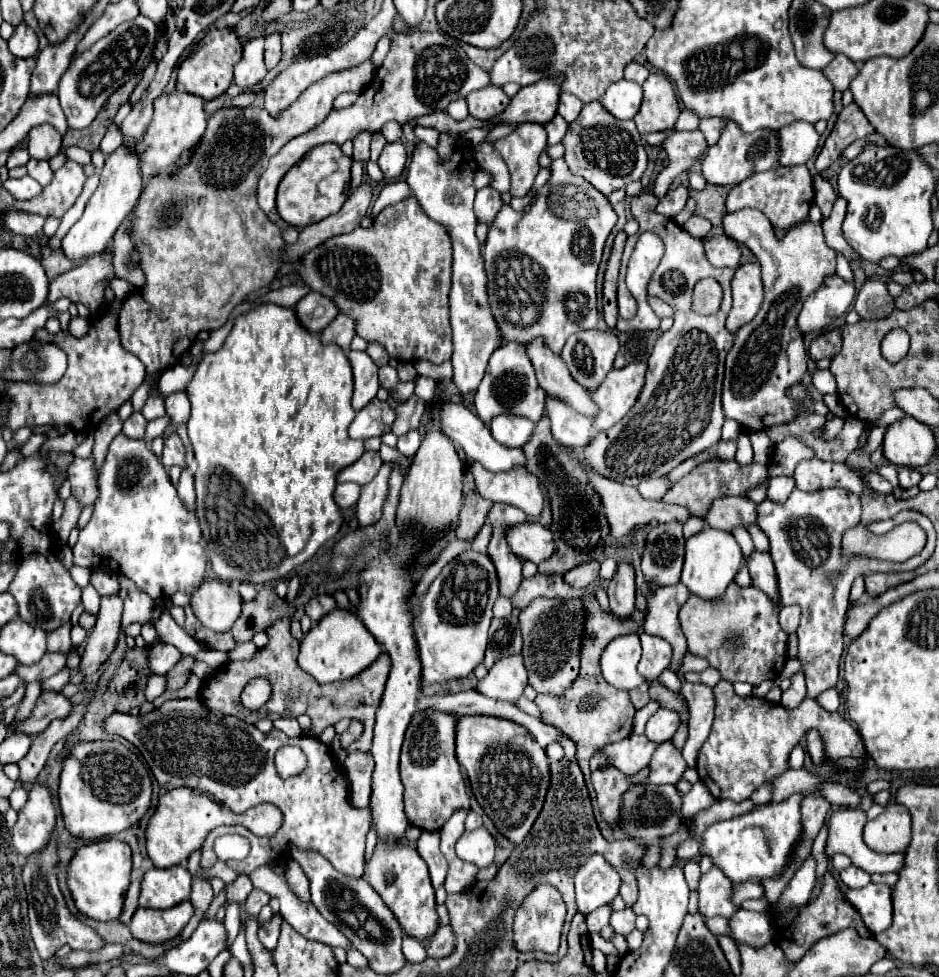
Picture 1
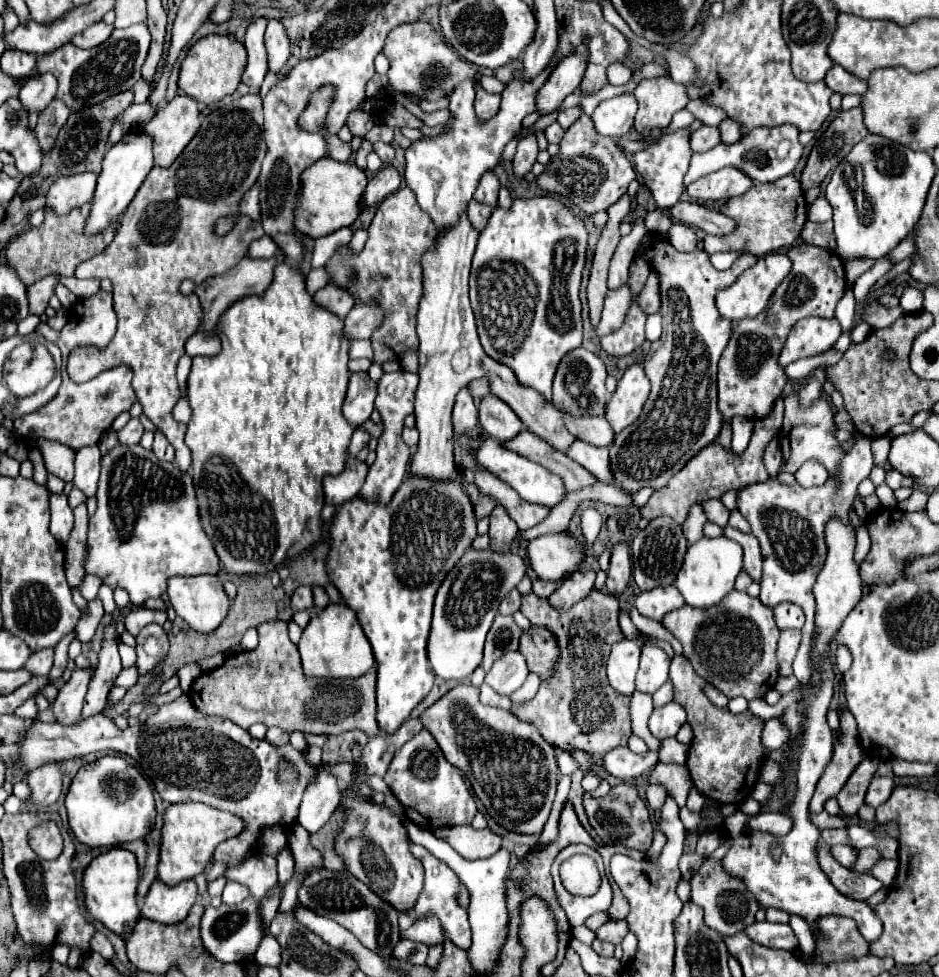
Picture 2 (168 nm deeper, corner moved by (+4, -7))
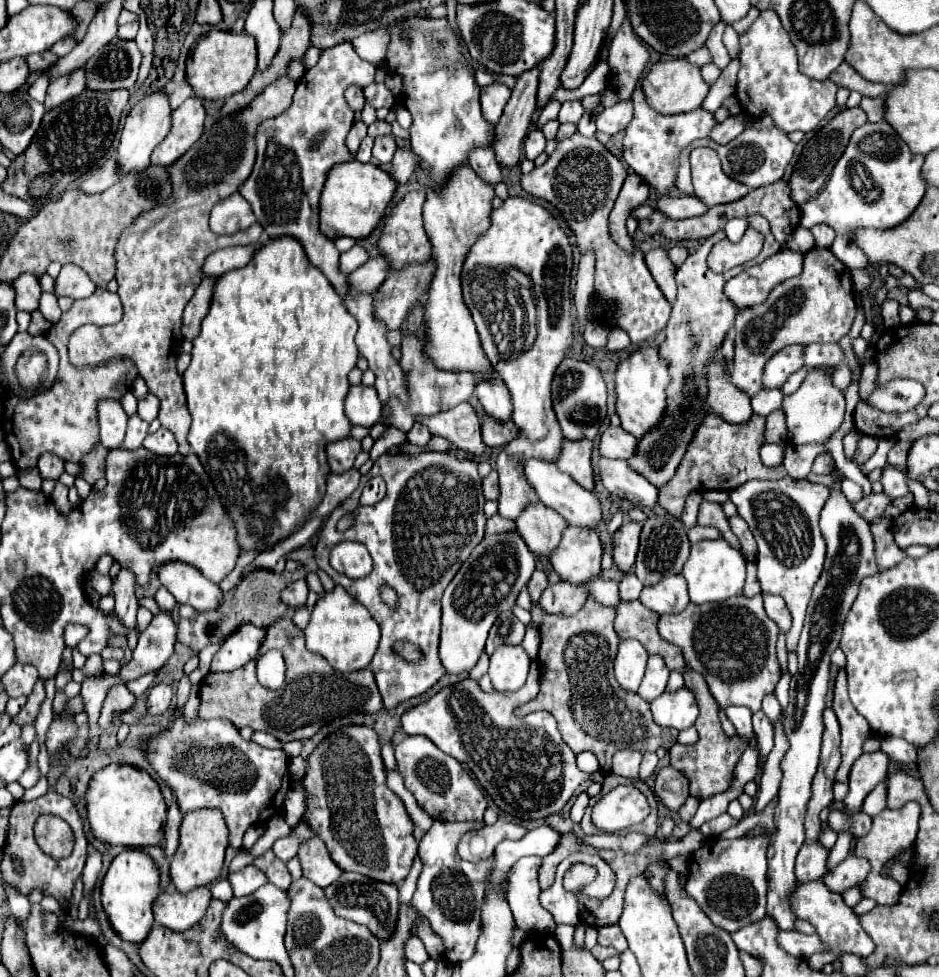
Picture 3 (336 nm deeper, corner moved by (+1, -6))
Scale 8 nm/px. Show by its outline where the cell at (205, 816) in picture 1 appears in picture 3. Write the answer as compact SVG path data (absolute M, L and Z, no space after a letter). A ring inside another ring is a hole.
M195 810L187 812L181 824L181 838L177 854L171 862L171 880L179 892L189 892L199 886L209 886L223 870L227 842L227 824L219 810Z

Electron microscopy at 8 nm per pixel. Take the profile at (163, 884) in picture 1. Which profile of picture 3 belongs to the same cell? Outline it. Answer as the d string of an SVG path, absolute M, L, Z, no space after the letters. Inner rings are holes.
M205 886L195 888L187 894L181 894L177 890L165 890L153 904L155 922L175 932L183 932L205 916L209 902L211 892Z

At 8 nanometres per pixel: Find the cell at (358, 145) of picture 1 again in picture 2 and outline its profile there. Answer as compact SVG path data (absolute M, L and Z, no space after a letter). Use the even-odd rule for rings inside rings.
M352 111L350 115L348 115L348 127L350 127L350 133L354 135L354 137L366 137L366 133L374 127L374 121L372 121L372 115L370 113L366 113L366 111Z

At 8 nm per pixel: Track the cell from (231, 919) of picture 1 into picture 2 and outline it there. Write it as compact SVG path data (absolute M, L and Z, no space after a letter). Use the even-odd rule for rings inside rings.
M228 881L228 883L226 883L226 887L224 887L222 901L224 901L224 903L228 903L228 905L236 905L238 901L246 899L248 895L250 895L250 893L248 893L248 889L246 889L244 885L234 883L234 881Z

